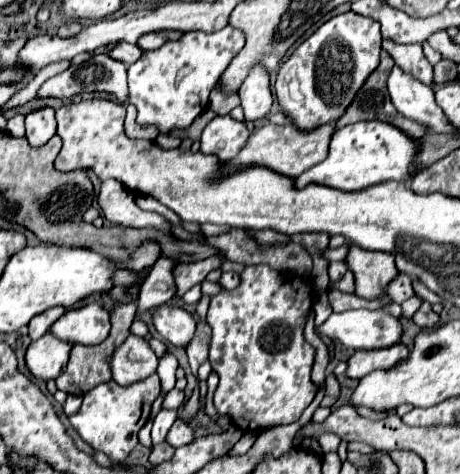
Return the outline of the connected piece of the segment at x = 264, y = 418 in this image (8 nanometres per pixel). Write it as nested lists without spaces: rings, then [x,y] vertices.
[[[249,265],[239,275],[239,285],[231,291],[221,291],[211,297],[207,323],[211,327],[209,361],[219,373],[219,385],[213,395],[213,405],[219,415],[229,415],[241,431],[261,431],[275,425],[299,421],[301,413],[311,405],[317,389],[311,383],[311,365],[315,347],[303,337],[303,327],[313,307],[313,281],[297,275],[281,273],[269,265]]]

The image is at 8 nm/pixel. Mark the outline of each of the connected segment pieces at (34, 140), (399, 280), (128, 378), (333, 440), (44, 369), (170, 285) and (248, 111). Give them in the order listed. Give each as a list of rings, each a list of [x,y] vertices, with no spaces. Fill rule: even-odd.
[[[51,107],[33,111],[25,117],[27,127],[27,141],[31,147],[45,145],[55,135],[55,111]]]
[[[399,273],[388,285],[388,295],[395,303],[402,304],[405,300],[414,296],[412,280],[405,273]]]
[[[129,335],[109,359],[111,375],[119,385],[131,385],[153,375],[157,371],[157,363],[159,361],[149,343],[135,335]]]
[[[324,432],[319,436],[318,442],[324,454],[337,452],[341,439],[338,435],[331,432]]]
[[[47,331],[41,339],[33,341],[27,349],[25,361],[27,361],[29,371],[41,381],[57,379],[63,367],[67,365],[71,347],[73,343],[57,339],[51,331]]]
[[[161,257],[155,267],[151,269],[149,277],[141,285],[139,291],[139,311],[149,311],[151,307],[159,307],[161,303],[169,303],[175,295],[175,281],[173,281],[173,267],[175,259]]]
[[[255,65],[251,69],[251,73],[247,75],[247,79],[239,89],[239,97],[241,97],[241,107],[245,111],[245,119],[255,121],[269,113],[273,95],[269,89],[269,73],[263,65]]]

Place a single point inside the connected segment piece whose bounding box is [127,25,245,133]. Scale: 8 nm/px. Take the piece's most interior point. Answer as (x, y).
(170, 86)

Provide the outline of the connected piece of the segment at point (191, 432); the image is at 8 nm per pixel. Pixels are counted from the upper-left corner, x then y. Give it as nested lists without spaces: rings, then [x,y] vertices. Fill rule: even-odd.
[[[177,419],[173,423],[173,427],[169,429],[169,433],[167,433],[167,443],[173,445],[173,447],[189,445],[193,439],[195,439],[195,429],[191,425],[183,423],[181,419]]]

